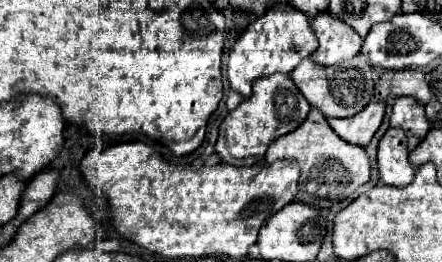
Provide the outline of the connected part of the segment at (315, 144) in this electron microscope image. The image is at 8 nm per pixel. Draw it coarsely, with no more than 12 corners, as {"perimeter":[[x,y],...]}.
{"perimeter":[[311,109],[299,131],[271,143],[265,165],[299,163],[295,201],[321,209],[351,199],[371,175]]}

